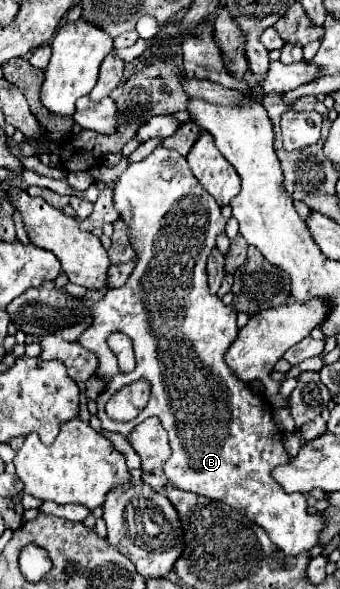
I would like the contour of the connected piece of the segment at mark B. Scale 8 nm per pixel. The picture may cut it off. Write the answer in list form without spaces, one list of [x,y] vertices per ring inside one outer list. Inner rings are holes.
[[[160,145],[146,159],[130,163],[128,169],[118,177],[118,181],[114,183],[114,207],[128,225],[130,245],[138,255],[138,265],[128,277],[126,285],[118,289],[108,289],[98,301],[92,301],[88,297],[72,297],[74,301],[80,301],[82,305],[88,305],[92,309],[92,325],[88,325],[88,329],[78,337],[78,343],[96,353],[100,361],[96,375],[106,381],[104,393],[100,393],[100,397],[96,399],[98,419],[102,421],[102,427],[128,435],[146,417],[160,417],[164,429],[168,429],[170,435],[172,455],[164,463],[164,475],[172,485],[182,491],[192,491],[196,495],[222,501],[242,511],[248,519],[264,527],[272,543],[276,543],[276,547],[286,555],[300,555],[302,551],[312,549],[318,543],[324,515],[322,512],[308,515],[306,497],[300,493],[284,493],[284,489],[272,479],[270,471],[276,465],[286,463],[290,457],[282,443],[282,431],[272,419],[268,401],[256,397],[250,385],[238,381],[224,363],[224,353],[238,335],[238,311],[234,307],[226,307],[216,295],[210,295],[206,283],[206,259],[216,247],[216,237],[226,231],[226,219],[220,213],[220,205],[200,185],[200,181],[196,181],[192,169],[188,167],[188,161],[180,153]],[[112,331],[126,333],[134,343],[136,369],[132,373],[120,373],[116,357],[108,349],[106,337]],[[140,377],[152,383],[152,397],[136,419],[118,425],[106,415],[106,401],[120,387],[138,381]]]

